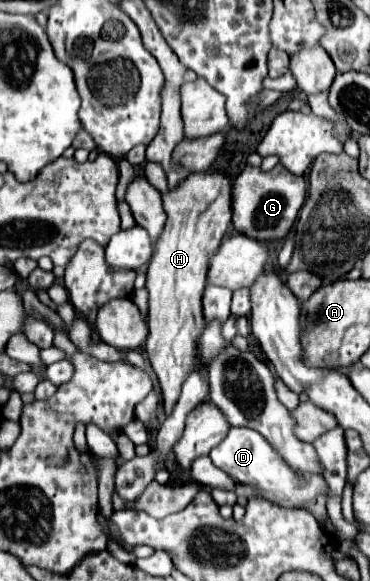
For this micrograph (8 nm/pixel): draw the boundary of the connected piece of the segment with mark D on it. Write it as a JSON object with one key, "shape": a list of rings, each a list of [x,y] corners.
{"shape":[[[231,427],[229,435],[225,437],[225,441],[219,447],[211,449],[209,457],[215,463],[215,467],[223,469],[235,481],[253,487],[263,499],[267,499],[267,501],[271,501],[275,505],[281,505],[285,509],[299,509],[299,507],[307,505],[309,501],[313,501],[319,495],[329,497],[329,485],[321,475],[315,475],[307,483],[301,483],[299,475],[295,473],[295,469],[291,469],[275,453],[275,449],[271,449],[267,445],[267,441],[263,441],[261,435],[257,431],[253,431],[253,429]]]}

